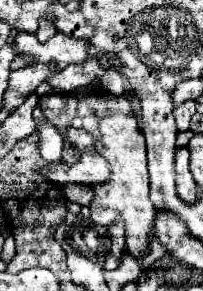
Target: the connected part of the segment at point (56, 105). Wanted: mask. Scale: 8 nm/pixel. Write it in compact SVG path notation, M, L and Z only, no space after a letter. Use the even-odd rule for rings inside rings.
M93 89L93 93L77 101L71 95L45 95L39 99L43 115L63 133L67 127L77 127L89 131L95 137L95 147L111 163L111 177L103 187L95 187L95 199L91 203L91 219L103 225L109 225L109 215L117 215L125 221L127 251L143 259L151 245L153 233L153 215L155 207L149 201L149 173L147 173L147 155L145 155L145 137L139 131L137 119L129 101L123 95L111 95L103 89Z

